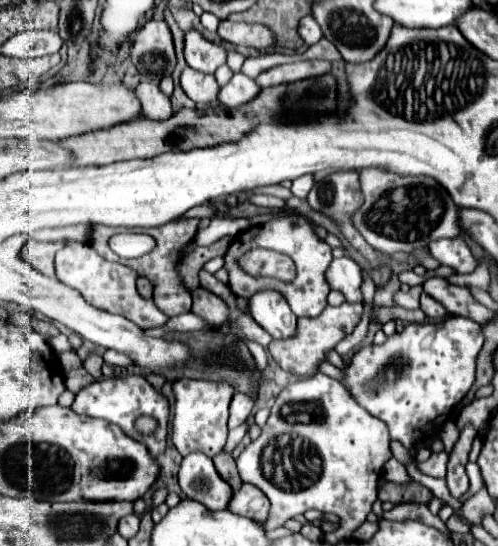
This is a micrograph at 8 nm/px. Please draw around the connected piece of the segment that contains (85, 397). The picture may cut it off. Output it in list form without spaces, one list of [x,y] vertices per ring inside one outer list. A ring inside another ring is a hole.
[[[130,374],[130,376],[120,376],[120,378],[104,378],[88,384],[76,394],[76,400],[72,404],[72,410],[80,416],[90,416],[90,418],[102,418],[108,422],[118,424],[130,438],[146,444],[152,452],[152,456],[158,456],[166,448],[166,436],[168,436],[168,416],[170,416],[170,406],[168,400],[146,382],[146,378]],[[140,416],[150,416],[158,422],[156,430],[148,436],[142,436],[136,430],[136,420]]]

